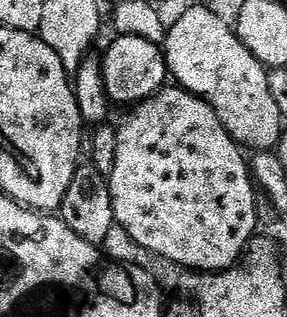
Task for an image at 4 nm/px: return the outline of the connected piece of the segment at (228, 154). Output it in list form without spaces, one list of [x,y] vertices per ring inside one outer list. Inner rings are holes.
[[[164,86],[158,92],[154,92],[148,100],[142,100],[140,104],[134,105],[131,112],[115,128],[115,137],[117,138],[117,158],[113,161],[113,170],[109,177],[109,183],[112,194],[113,214],[115,223],[120,228],[124,228],[133,242],[141,246],[146,252],[160,260],[168,260],[179,265],[180,269],[199,268],[200,273],[210,274],[213,272],[225,272],[229,268],[235,267],[239,263],[244,252],[247,251],[256,235],[255,227],[259,224],[259,212],[255,209],[255,192],[257,194],[257,185],[252,179],[252,173],[249,167],[248,157],[244,149],[235,143],[235,139],[225,130],[221,118],[217,118],[215,108],[209,106],[207,100],[195,96],[187,89],[180,86]]]

